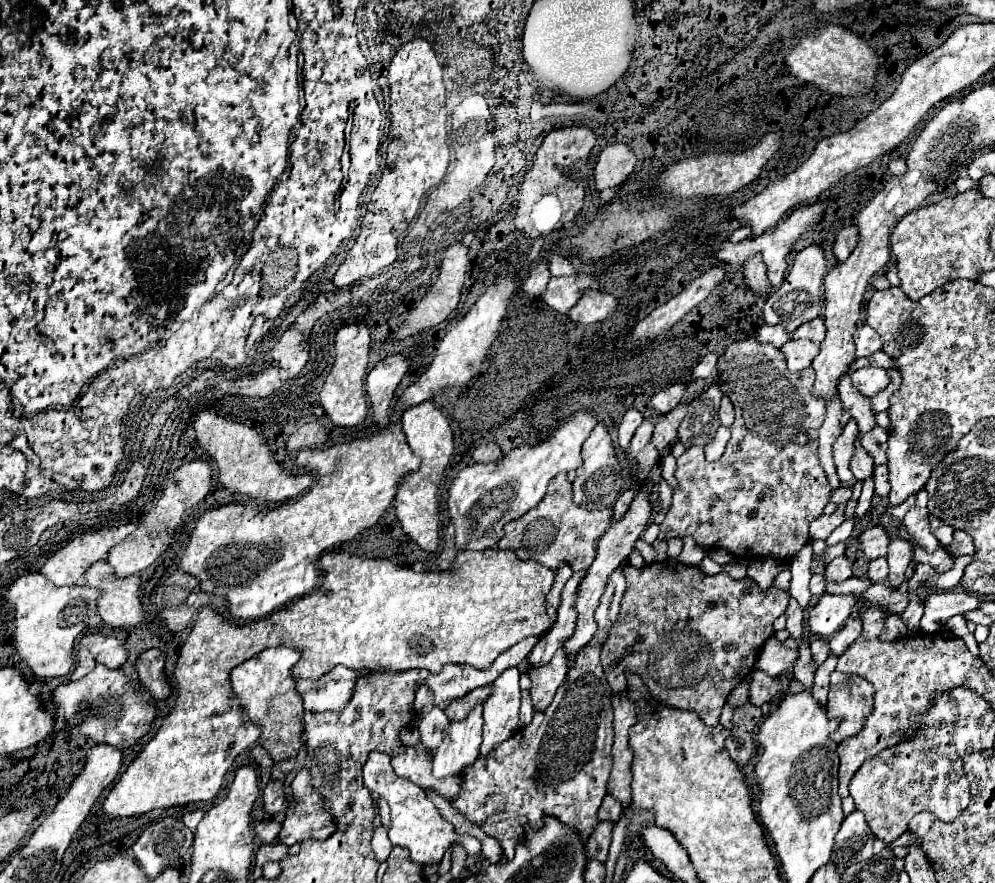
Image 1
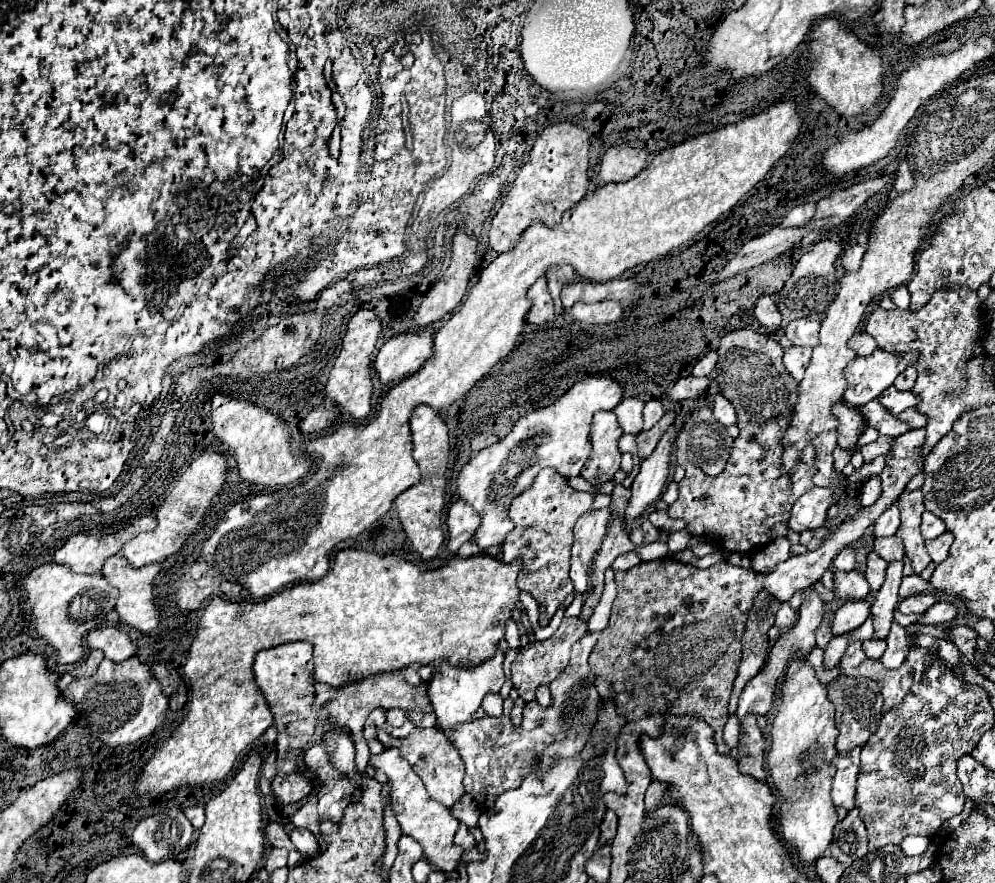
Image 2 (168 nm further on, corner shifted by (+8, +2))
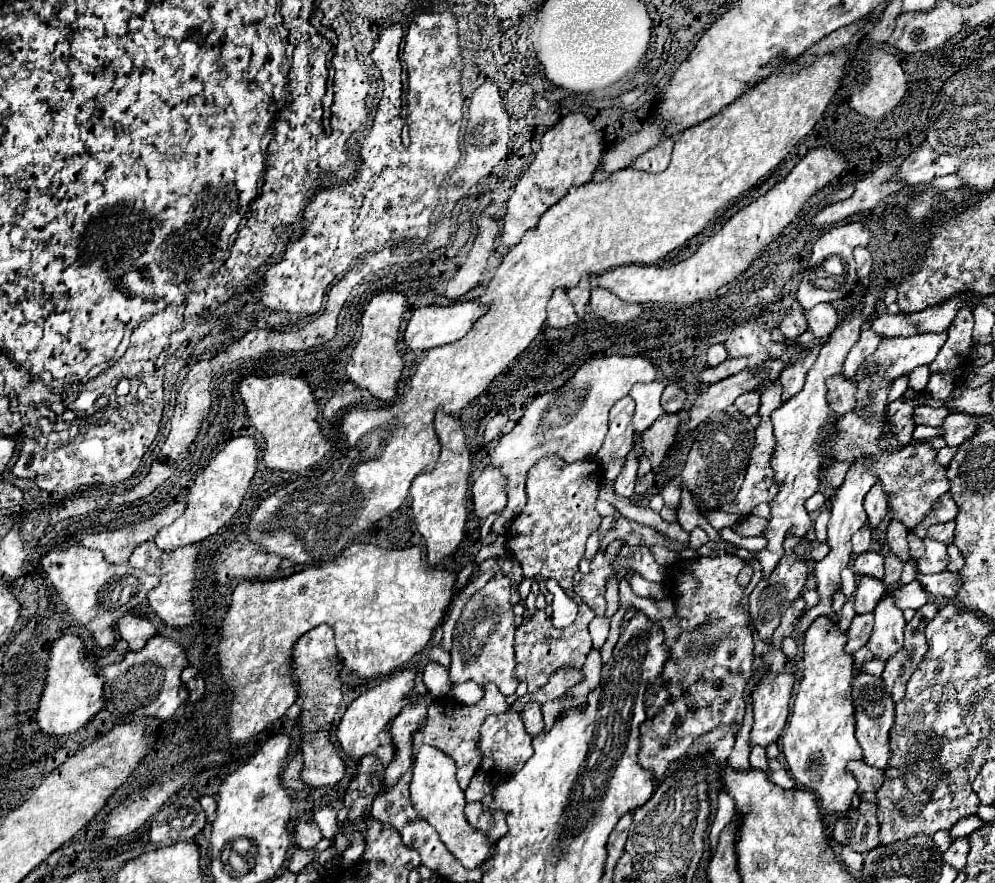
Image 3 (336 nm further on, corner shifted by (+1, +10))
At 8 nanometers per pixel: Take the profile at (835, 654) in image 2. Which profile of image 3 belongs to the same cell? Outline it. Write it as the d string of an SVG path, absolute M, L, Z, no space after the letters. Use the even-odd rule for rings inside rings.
M873 612L855 616L851 628L847 630L849 642L847 642L845 650L849 650L849 654L853 654L853 652L857 652L861 646L865 646L867 640L869 640L869 636L871 636L871 630L873 630Z

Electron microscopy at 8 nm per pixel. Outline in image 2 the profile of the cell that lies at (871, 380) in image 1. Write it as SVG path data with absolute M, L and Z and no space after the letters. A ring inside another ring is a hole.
M876 348L870 356L856 356L844 370L848 388L844 400L850 406L864 406L878 398L886 388L892 386L894 378L904 372L910 364L916 364L916 354L904 354L900 360L892 352Z

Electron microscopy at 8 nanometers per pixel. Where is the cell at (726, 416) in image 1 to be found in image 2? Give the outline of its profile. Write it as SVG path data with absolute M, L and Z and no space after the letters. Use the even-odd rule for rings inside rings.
M716 394L716 396L714 396L712 412L714 412L714 418L716 418L720 424L724 424L724 426L736 424L736 410L734 410L734 406L732 406L722 394Z

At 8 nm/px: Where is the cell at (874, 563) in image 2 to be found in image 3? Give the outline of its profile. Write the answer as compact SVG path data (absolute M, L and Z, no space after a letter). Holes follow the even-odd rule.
M887 554L885 556L885 578L883 578L883 582L887 586L899 582L901 572L903 572L903 562L895 554Z

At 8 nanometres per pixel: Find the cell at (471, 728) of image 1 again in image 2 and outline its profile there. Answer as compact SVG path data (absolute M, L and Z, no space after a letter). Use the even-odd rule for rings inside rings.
M500 650L488 662L482 662L480 666L474 666L474 668L466 668L466 670L464 668L454 668L448 662L442 662L436 668L434 678L430 680L428 694L430 694L430 700L434 704L434 714L436 714L436 720L438 720L438 728L446 736L450 736L460 724L472 720L472 716L476 714L476 710L482 704L482 698L488 692L500 692L500 688L504 684L502 662L504 662L504 654ZM442 710L446 710L446 712L442 712Z

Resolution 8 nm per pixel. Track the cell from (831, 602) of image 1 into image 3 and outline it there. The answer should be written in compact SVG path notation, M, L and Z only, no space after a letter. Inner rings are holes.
M865 552L861 556L857 556L855 560L855 570L861 574L861 576L873 576L873 578L879 578L883 580L883 574L885 574L885 558L877 552Z

